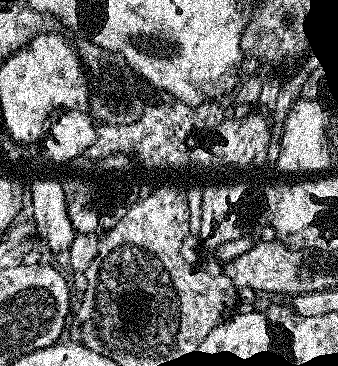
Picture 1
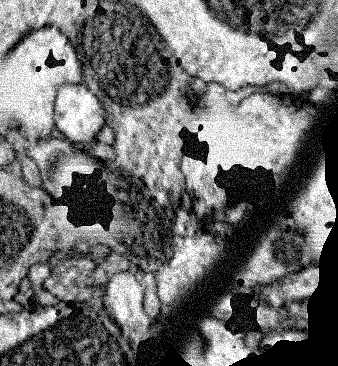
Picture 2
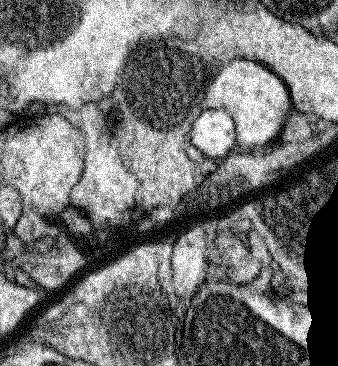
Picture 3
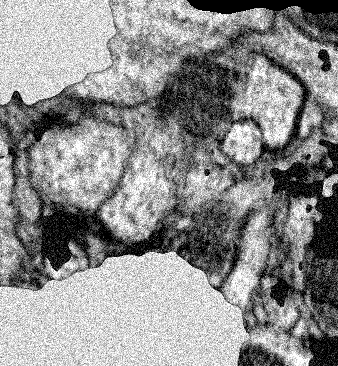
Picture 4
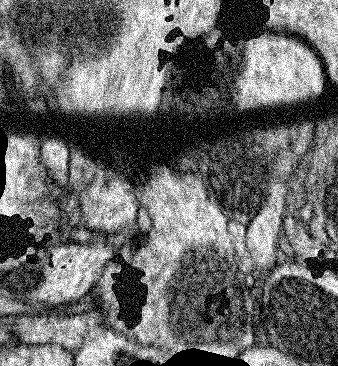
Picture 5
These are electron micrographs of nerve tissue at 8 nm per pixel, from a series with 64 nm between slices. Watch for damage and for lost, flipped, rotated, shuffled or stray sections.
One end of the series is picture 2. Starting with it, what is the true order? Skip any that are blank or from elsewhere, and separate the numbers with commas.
2, 3, 5, 4, 1

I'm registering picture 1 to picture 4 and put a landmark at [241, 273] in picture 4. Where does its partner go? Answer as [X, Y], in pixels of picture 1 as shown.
[59, 221]

